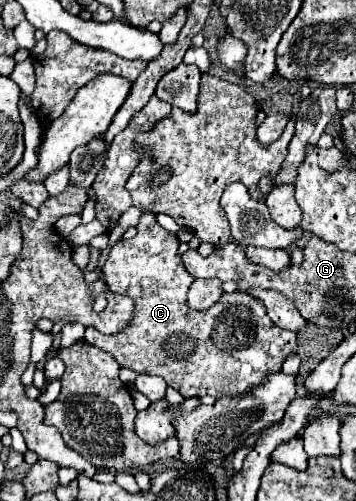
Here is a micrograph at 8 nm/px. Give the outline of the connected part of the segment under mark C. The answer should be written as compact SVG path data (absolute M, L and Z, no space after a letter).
M143 213L137 223L137 235L129 241L125 239L117 241L117 245L109 253L105 267L101 269L105 283L113 293L133 297L135 319L125 331L117 335L101 335L97 329L87 327L85 329L87 343L111 353L121 367L133 369L135 373L163 377L165 383L177 389L183 397L241 395L249 391L251 385L261 385L269 373L281 371L285 357L297 351L295 333L277 327L269 319L263 303L243 291L225 293L221 301L217 301L213 307L205 311L193 311L187 303L187 291L193 283L193 277L185 271L185 265L181 263L181 255L177 253L177 249L179 249L177 235L165 231L157 223L155 215Z

